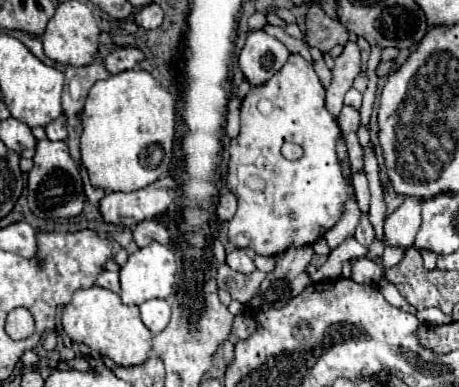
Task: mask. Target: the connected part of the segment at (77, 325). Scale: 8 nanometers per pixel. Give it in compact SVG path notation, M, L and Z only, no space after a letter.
M98 285L88 289L78 289L78 293L74 293L72 301L62 311L62 327L76 345L80 343L88 345L102 357L108 357L122 367L142 365L152 345L152 333L142 323L138 307L122 305L116 293L102 289Z

